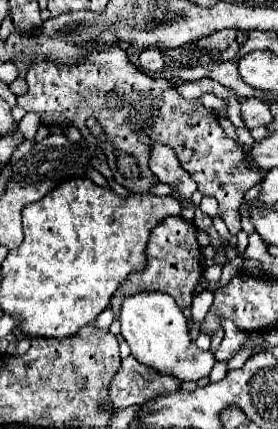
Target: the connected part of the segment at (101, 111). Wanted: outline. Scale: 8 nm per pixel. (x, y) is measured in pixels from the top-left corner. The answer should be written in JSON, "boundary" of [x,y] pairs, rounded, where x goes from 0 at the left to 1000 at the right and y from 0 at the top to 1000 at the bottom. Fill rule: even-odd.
{"boundary":[[[385,107],[363,121],[327,121],[313,145],[284,154],[212,154],[198,145],[126,145],[90,177],[104,210],[97,219],[61,228],[61,242],[97,261],[133,261],[162,294],[277,294],[313,331],[363,340],[385,364],[421,350],[457,354],[500,378],[500,415],[450,415],[406,382],[406,410],[428,429],[442,429],[471,448],[529,448],[565,429],[558,406],[529,387],[536,345],[550,331],[579,331],[622,345],[651,387],[687,406],[709,424],[709,443],[730,457],[766,457],[788,471],[788,499],[809,513],[824,541],[838,550],[867,536],[867,499],[860,480],[874,471],[881,448],[939,424],[939,406],[917,392],[896,392],[881,378],[874,345],[809,317],[781,275],[752,266],[745,252],[723,247],[716,233],[665,233],[622,210],[622,196],[594,182],[550,182],[493,163],[464,140],[450,117],[428,107]],[[392,214],[421,214],[435,224],[435,252],[385,252],[378,224]],[[342,270],[385,326],[356,326],[320,308],[306,280]]]}

